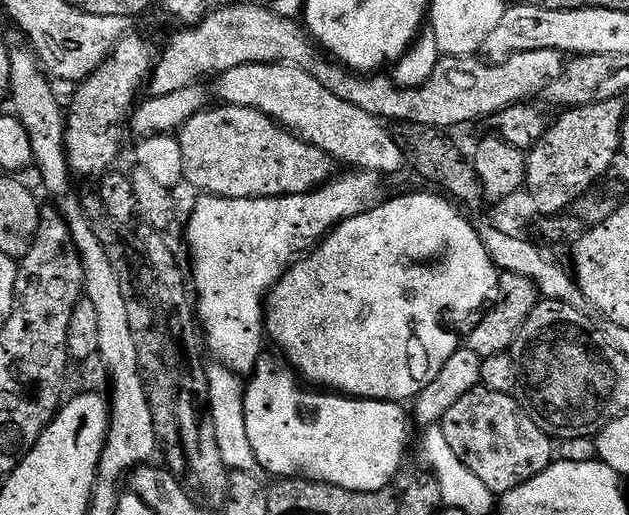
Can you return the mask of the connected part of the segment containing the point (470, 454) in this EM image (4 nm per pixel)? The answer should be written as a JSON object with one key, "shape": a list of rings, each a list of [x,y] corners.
{"shape":[[[484,388],[467,392],[440,425],[455,456],[497,496],[519,488],[519,484],[531,480],[555,461],[554,439],[537,427],[513,394]]]}

